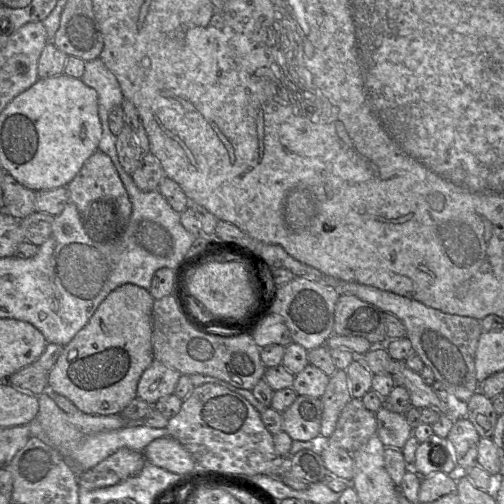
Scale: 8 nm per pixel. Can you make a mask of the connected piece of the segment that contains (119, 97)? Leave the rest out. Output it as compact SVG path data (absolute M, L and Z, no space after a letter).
M100 58L86 61L81 80L98 94L98 113L103 128L107 128L111 109L122 104L124 96L115 75Z

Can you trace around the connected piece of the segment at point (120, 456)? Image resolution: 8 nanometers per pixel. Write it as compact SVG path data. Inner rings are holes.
M121 448L86 472L78 474L78 485L95 490L121 483L138 475L146 463L142 452Z

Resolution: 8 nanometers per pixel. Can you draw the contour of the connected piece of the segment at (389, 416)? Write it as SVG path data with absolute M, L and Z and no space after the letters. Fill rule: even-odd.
M382 406L375 413L377 435L385 447L402 449L413 433L405 414L392 412Z

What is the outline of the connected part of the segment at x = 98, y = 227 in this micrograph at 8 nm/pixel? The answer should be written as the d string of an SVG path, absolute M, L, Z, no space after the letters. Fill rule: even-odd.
M96 150L66 187L69 190L70 202L75 204L83 227L92 240L115 241L123 233L132 212L132 203L108 155Z

